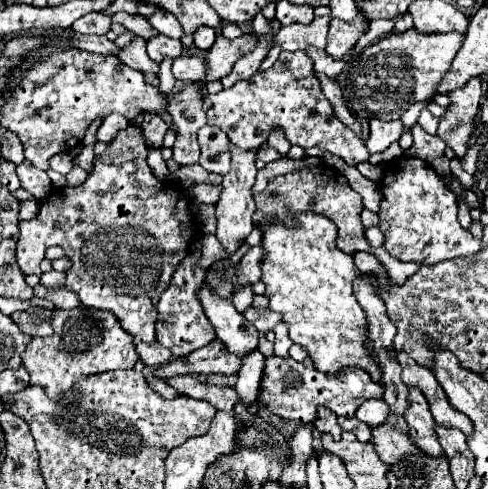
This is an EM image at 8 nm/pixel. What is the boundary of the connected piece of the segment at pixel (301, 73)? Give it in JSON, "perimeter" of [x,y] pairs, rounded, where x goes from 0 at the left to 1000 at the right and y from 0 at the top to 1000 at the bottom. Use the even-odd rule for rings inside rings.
{"perimeter":[[[619,102],[578,106],[557,139],[549,139],[541,147],[529,143],[520,151],[520,160],[484,168],[475,180],[455,184],[447,192],[422,192],[418,196],[418,229],[426,233],[426,254],[430,258],[447,258],[451,266],[459,266],[467,274],[475,294],[484,294],[492,303],[504,303],[504,307],[508,303],[537,303],[545,294],[549,274],[557,270],[557,262],[574,258],[586,270],[586,282],[590,282],[594,294],[607,294],[615,303],[643,303],[648,299],[648,303],[668,307],[684,319],[697,319],[713,339],[730,339],[738,331],[750,331],[754,319],[758,319],[746,290],[684,237],[680,217],[664,200],[664,192],[652,176],[652,164],[643,155],[639,123]]]}

